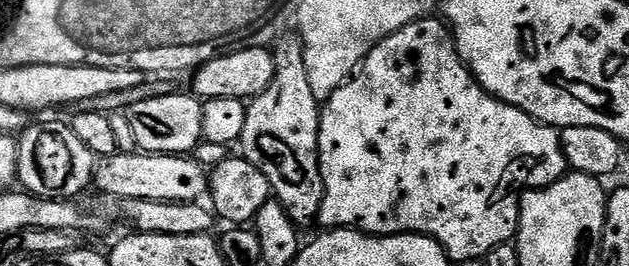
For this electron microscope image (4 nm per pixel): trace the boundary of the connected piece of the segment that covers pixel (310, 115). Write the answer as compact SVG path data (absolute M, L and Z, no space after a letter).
M298 35L280 38L275 48L275 73L267 89L257 96L245 108L241 156L266 176L273 199L281 204L285 214L289 214L296 228L306 230L318 221L321 202L325 198L325 182L319 165L321 104L315 99L313 90L309 90L303 41Z

